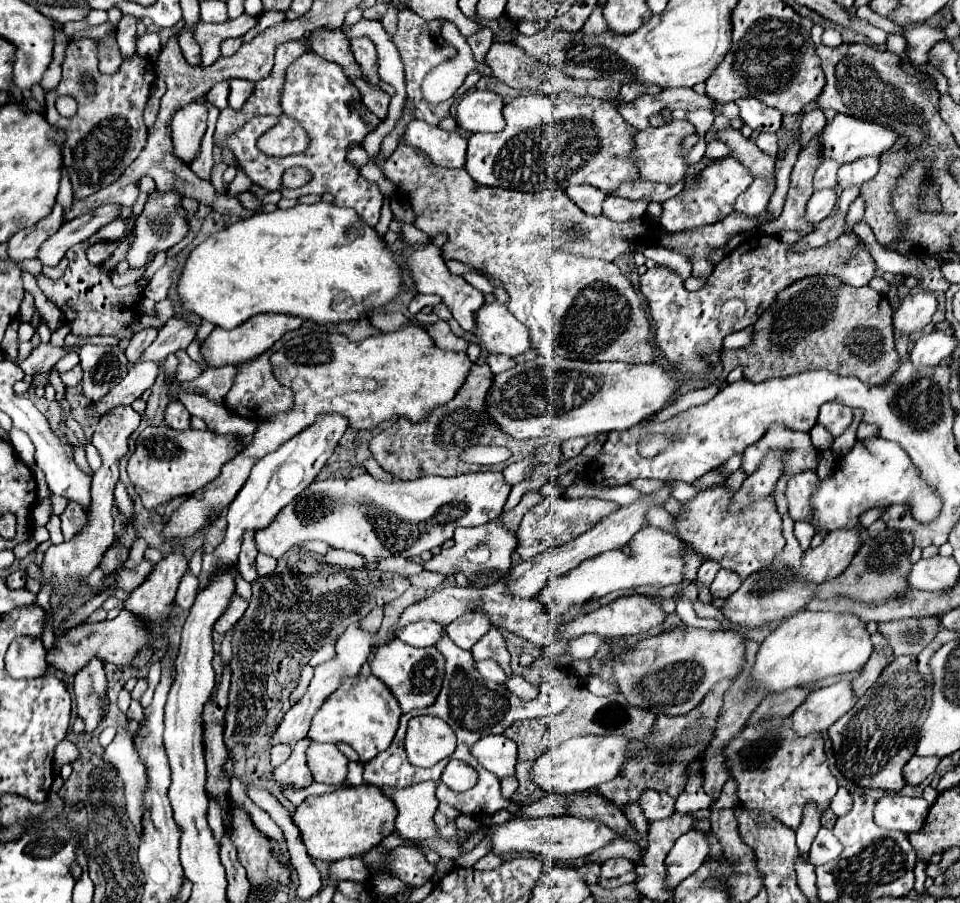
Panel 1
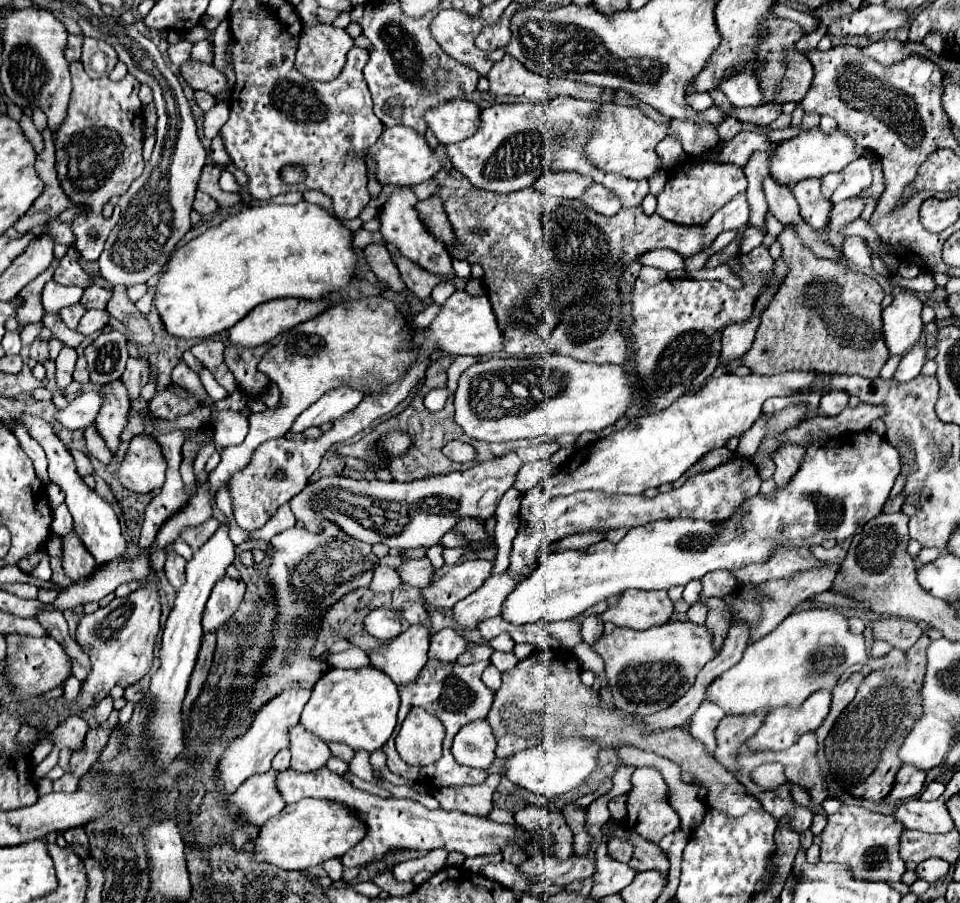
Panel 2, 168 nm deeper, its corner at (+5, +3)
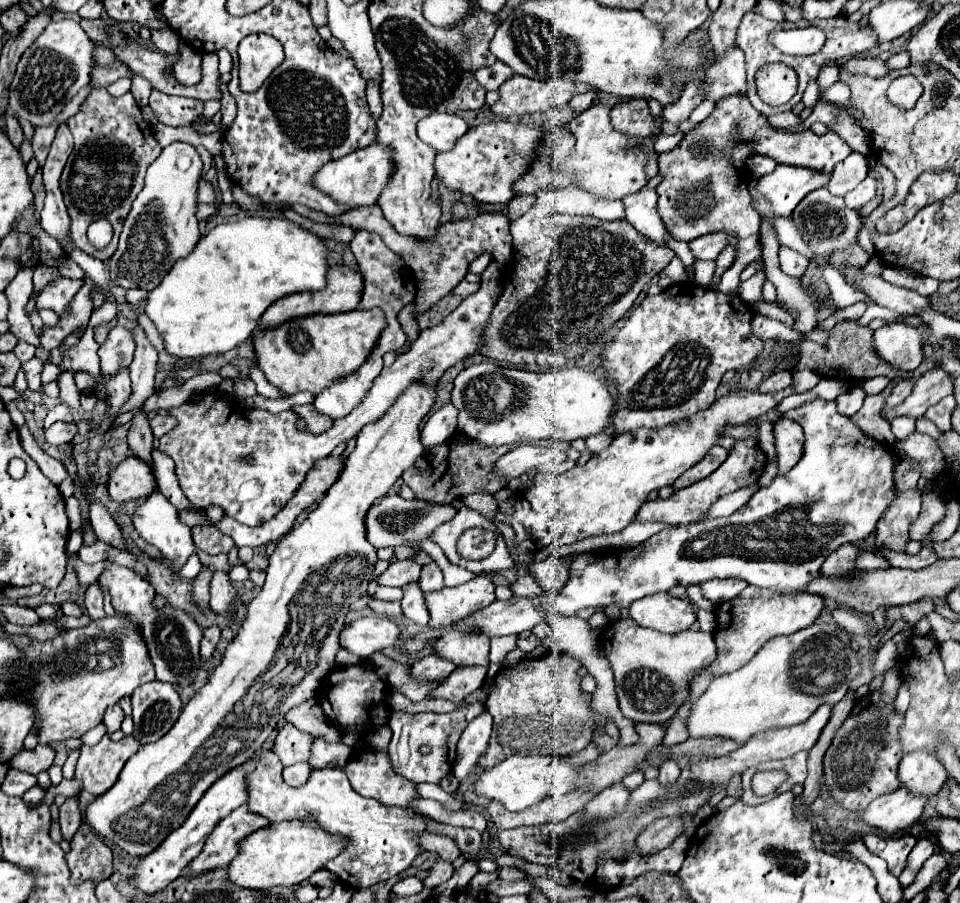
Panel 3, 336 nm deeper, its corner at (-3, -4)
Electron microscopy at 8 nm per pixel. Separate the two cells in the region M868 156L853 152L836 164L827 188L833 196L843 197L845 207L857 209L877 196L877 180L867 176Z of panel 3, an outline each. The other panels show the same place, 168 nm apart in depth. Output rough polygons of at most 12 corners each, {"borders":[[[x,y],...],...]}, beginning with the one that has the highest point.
{"borders":[[[853,152],[836,164],[827,188],[844,197],[867,177],[868,156]],[[867,176],[843,197],[845,207],[861,208],[877,196],[875,178]]]}

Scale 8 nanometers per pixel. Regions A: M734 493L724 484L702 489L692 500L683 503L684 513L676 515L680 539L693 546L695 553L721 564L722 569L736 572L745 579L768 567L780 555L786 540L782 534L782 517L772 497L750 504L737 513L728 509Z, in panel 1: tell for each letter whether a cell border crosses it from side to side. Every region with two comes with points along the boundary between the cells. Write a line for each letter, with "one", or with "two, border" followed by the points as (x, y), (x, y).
A: one

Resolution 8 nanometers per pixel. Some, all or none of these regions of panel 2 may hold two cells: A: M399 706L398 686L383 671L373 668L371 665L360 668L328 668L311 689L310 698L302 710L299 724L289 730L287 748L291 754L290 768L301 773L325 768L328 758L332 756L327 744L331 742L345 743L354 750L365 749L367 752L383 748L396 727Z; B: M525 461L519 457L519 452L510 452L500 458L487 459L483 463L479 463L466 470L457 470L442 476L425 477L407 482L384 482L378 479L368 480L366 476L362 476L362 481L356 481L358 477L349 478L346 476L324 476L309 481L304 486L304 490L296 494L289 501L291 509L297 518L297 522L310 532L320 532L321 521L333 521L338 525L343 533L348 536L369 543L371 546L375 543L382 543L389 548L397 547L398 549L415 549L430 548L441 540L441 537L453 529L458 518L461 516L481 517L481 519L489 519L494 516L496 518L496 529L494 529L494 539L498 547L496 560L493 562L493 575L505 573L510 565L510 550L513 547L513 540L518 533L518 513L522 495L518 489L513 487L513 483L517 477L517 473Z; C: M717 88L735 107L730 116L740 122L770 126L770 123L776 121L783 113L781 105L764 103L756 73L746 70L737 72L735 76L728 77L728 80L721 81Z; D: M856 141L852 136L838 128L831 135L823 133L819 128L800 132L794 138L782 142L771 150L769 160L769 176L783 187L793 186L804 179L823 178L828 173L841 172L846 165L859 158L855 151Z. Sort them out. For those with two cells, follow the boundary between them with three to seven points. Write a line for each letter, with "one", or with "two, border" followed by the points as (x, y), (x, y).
A: two, border (299, 724), (313, 734), (326, 743)
B: two, border (512, 485), (497, 501), (494, 515)
C: two, border (763, 104), (749, 106), (735, 108)
D: one

